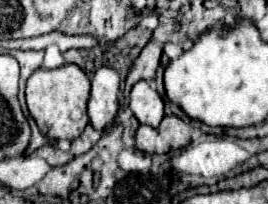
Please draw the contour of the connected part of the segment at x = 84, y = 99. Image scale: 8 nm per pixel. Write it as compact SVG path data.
M66 64L56 70L40 68L36 70L26 84L26 104L30 116L36 120L40 132L50 140L74 140L82 134L82 128L88 124L86 104L90 98L90 80L74 64Z

